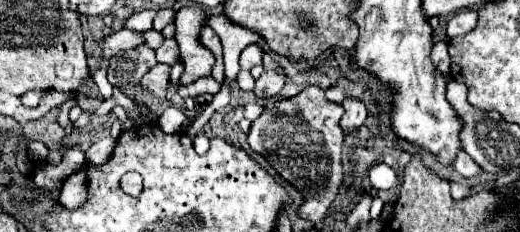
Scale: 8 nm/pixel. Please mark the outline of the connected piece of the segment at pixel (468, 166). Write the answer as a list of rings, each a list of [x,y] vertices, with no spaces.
[[[464,151],[458,153],[458,159],[456,159],[454,163],[456,163],[454,169],[456,169],[462,177],[478,177],[478,175],[482,173],[482,169],[476,165],[476,161],[470,159]]]

